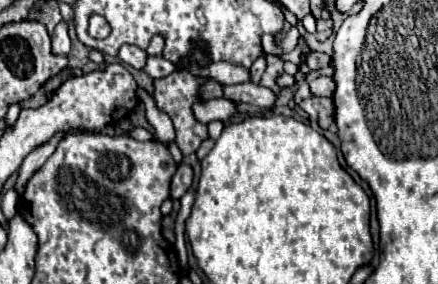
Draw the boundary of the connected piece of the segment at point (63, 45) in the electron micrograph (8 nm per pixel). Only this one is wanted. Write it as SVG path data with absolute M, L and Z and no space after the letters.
M62 21L60 25L56 25L52 33L52 55L68 55L68 53L70 53L70 39L66 31L66 23Z

